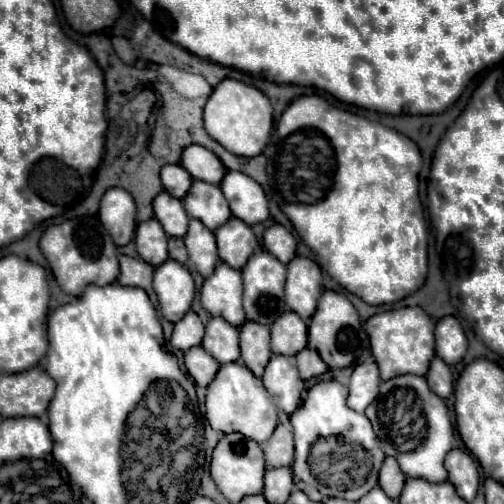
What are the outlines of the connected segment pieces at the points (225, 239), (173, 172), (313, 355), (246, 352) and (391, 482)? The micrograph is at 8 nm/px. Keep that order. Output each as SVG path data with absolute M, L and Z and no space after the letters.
M236 217L216 231L216 243L220 259L232 269L242 269L258 245L252 229Z
M164 165L162 167L162 185L164 191L172 193L176 199L184 199L188 189L192 187L194 179L182 165Z
M302 349L298 355L296 355L296 361L298 361L298 371L300 371L300 377L304 381L312 379L312 377L318 377L322 373L328 371L328 367L324 365L324 361L320 359L320 355L312 349Z
M246 321L240 327L240 349L244 365L256 375L262 377L266 363L272 357L270 351L270 329L266 325Z
M386 457L380 469L380 487L384 489L384 493L392 499L398 499L404 489L404 481L406 481L406 475L400 471L398 461L394 457Z

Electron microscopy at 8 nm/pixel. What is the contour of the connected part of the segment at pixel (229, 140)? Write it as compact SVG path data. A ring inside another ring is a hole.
M224 79L210 95L204 107L204 127L212 139L234 155L256 157L264 151L272 133L272 105L268 97L256 87L234 79Z

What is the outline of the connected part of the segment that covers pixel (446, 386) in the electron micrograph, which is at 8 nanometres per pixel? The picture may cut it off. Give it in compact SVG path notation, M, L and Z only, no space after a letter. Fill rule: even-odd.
M434 357L432 359L432 365L430 365L430 371L426 373L426 379L428 379L428 385L432 385L432 391L444 399L450 397L454 385L452 385L452 373L448 369L448 365L440 359L440 357Z

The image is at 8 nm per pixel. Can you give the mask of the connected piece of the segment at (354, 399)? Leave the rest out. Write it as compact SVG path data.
M374 361L370 363L362 363L354 369L352 377L350 377L350 397L348 397L348 407L364 413L364 409L378 397L378 385L380 385L380 377L378 377L378 365Z

